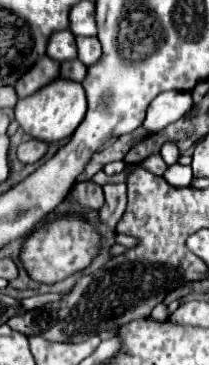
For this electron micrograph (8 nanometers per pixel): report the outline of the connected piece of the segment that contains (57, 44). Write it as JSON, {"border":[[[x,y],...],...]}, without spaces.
{"border":[[[64,30],[60,34],[52,34],[46,54],[56,62],[68,62],[68,60],[76,58],[78,50],[76,50],[74,34],[70,30]]]}

